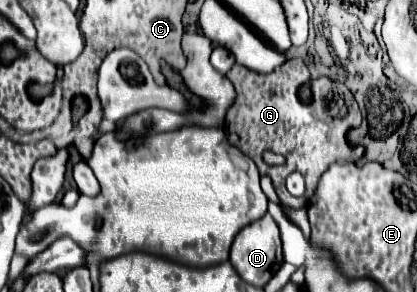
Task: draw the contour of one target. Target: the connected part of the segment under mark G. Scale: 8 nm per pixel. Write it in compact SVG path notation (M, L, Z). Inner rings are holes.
M287 59L281 67L271 71L271 75L255 73L247 67L233 65L227 71L227 79L235 87L235 103L229 107L225 115L225 127L227 127L227 139L237 145L247 157L255 161L261 175L271 177L273 187L277 191L277 197L281 203L285 203L291 209L301 209L307 205L311 195L315 193L315 187L323 175L323 171L337 161L349 161L355 155L355 149L347 143L347 131L351 127L361 125L361 113L345 113L341 117L335 117L329 113L329 95L333 93L333 81L327 77L315 79L313 85L313 101L303 103L297 95L299 87L309 81L309 69L303 63L303 59ZM265 149L271 149L285 157L285 165L271 167L263 163L261 153ZM299 171L305 177L305 195L293 197L285 189L285 179L289 173Z

